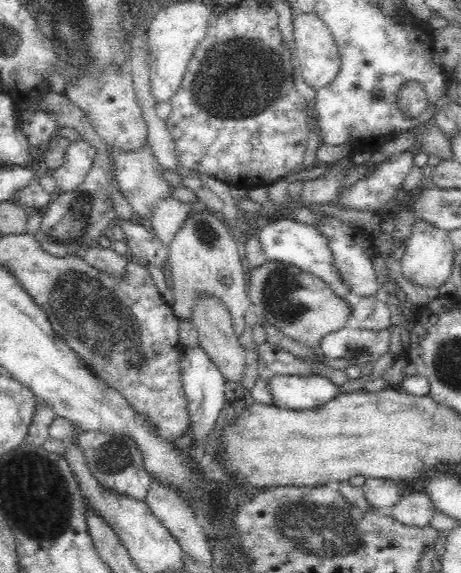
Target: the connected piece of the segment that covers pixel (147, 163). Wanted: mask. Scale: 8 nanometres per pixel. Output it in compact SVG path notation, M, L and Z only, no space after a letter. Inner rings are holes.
M145 140L145 144L141 148L129 150L129 152L113 149L110 144L105 143L105 145L109 149L109 154L107 155L109 155L111 167L113 167L113 177L115 177L115 180L113 180L115 181L114 186L123 193L125 200L131 203L135 220L148 225L152 208L161 199L174 197L172 196L173 186L164 179L164 169L152 153L148 140Z

